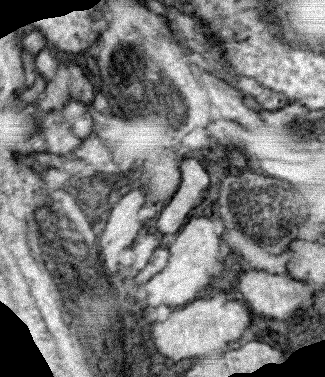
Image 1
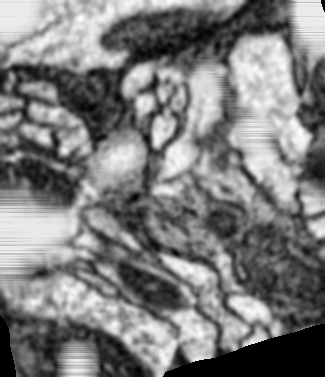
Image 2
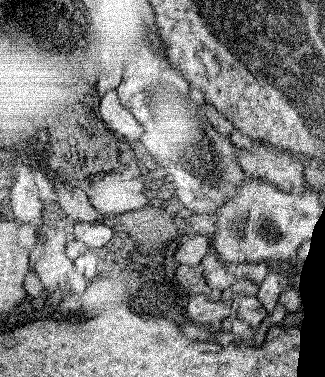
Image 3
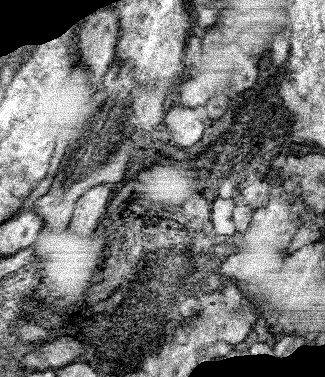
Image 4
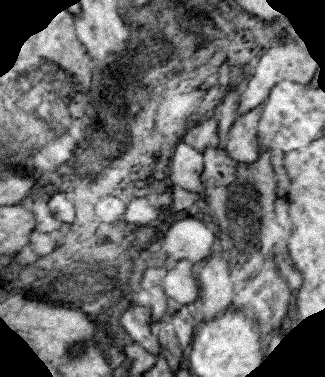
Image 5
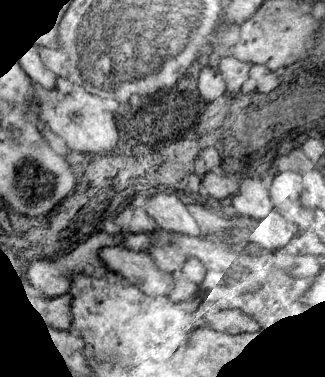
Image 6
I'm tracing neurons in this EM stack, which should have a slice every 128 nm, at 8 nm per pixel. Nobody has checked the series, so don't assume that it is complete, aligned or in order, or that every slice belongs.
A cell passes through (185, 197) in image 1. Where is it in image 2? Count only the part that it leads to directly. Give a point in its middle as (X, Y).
(160, 130)

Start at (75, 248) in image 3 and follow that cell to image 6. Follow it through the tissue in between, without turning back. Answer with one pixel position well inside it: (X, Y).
(236, 73)

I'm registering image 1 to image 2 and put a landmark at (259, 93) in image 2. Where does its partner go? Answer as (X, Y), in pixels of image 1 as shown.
(177, 321)

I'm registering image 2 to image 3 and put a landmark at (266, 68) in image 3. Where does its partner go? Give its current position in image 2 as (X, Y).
(50, 327)

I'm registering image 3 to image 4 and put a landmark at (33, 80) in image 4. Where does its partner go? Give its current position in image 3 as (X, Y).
(287, 122)

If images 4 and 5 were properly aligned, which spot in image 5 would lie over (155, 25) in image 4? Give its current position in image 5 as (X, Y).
(227, 336)

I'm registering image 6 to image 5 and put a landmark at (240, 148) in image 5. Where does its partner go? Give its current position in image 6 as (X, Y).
(122, 255)

